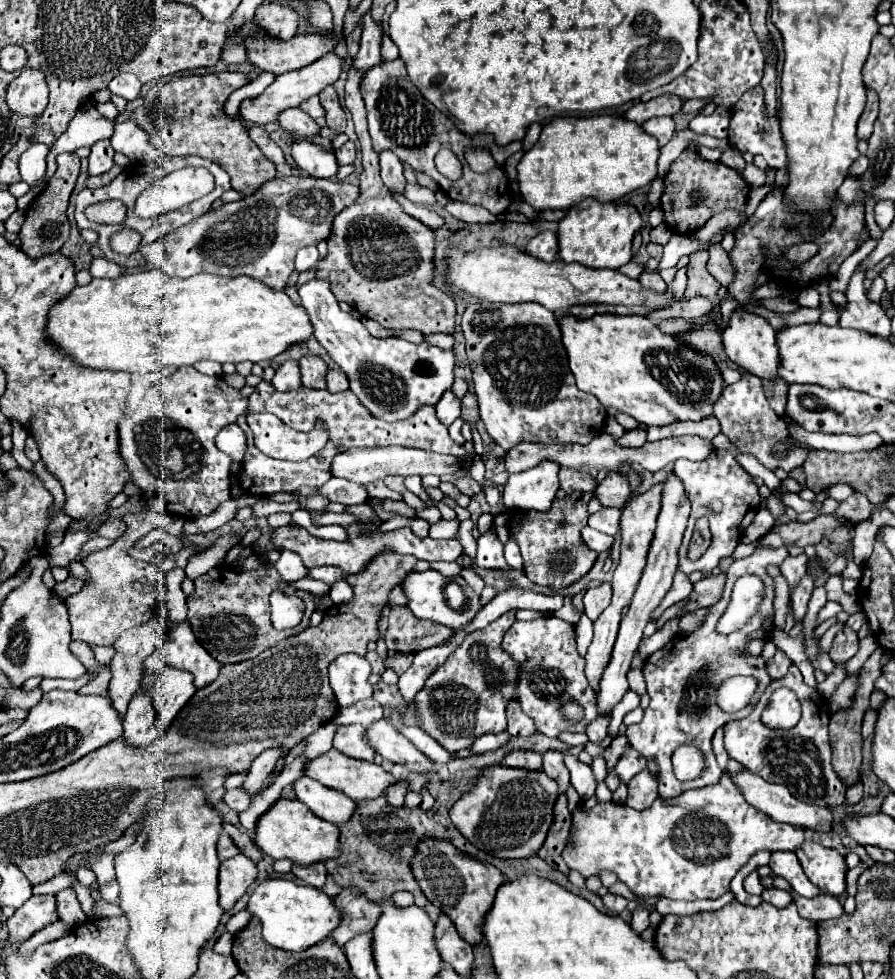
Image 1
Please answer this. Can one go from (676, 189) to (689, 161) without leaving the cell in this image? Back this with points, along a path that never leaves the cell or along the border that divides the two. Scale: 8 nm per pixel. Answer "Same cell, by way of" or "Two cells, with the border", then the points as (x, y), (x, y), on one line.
Same cell, by way of (687, 178)

